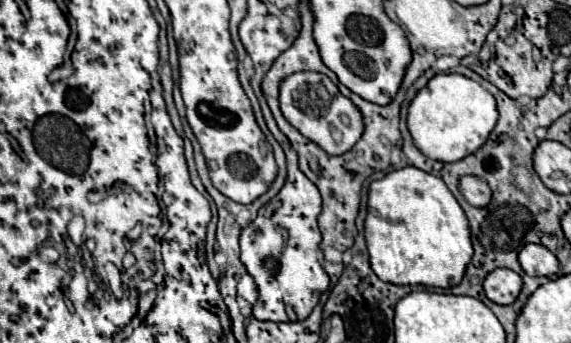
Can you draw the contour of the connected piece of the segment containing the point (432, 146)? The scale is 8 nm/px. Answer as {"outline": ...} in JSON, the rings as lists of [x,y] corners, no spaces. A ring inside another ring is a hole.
{"outline":[[[439,73],[435,75],[411,101],[407,129],[413,137],[415,147],[429,159],[435,161],[461,161],[473,151],[481,149],[489,133],[497,123],[495,97],[483,89],[479,83],[467,79],[465,75]]]}

